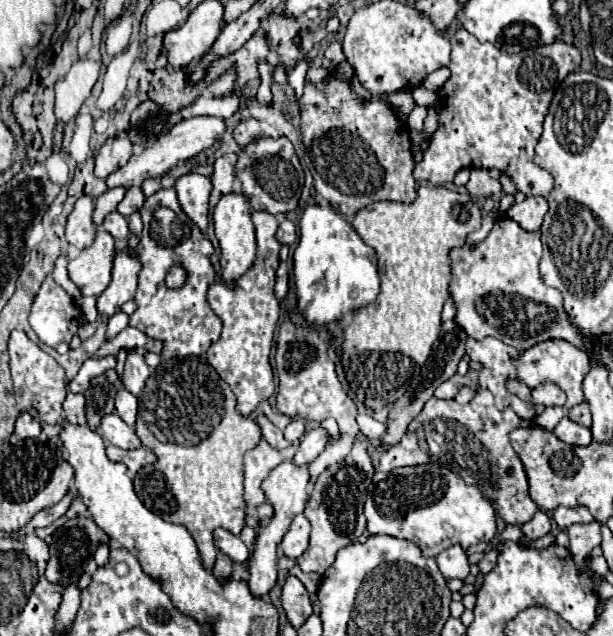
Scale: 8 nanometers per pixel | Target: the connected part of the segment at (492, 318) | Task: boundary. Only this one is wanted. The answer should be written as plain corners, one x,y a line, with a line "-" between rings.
501,216
495,220
491,232
487,238
477,244
475,248
469,248
463,244
461,248
451,248
451,282
449,282
449,294
455,302
455,322
467,332
467,336
475,340
483,340
485,336
499,338
501,342
527,350
533,344
539,344
549,338
563,338
583,350
585,342
583,338
575,332
571,326
565,310
563,310
563,300
561,292
555,288
545,286
539,274
539,260
541,260
541,234
539,232
525,232
515,220
509,216

